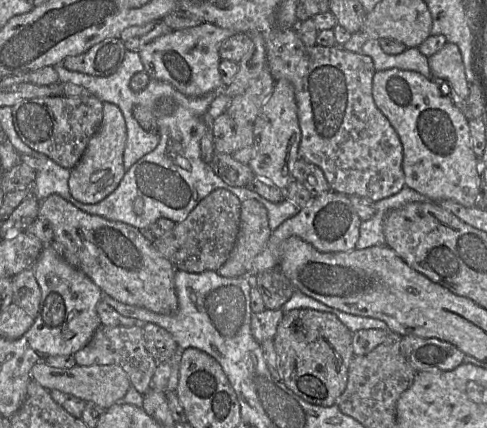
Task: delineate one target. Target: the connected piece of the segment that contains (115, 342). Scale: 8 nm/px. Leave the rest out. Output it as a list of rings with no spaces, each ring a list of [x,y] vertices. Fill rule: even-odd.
[[[142,324],[130,327],[100,325],[89,342],[73,354],[76,365],[118,365],[128,375],[131,385],[141,394],[151,389],[152,378],[158,364],[147,351],[144,343]]]

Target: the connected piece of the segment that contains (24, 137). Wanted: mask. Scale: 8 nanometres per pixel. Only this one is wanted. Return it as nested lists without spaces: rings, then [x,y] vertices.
[[[94,95],[29,98],[18,101],[11,108],[20,139],[33,150],[70,170],[81,159],[103,120],[103,102]]]

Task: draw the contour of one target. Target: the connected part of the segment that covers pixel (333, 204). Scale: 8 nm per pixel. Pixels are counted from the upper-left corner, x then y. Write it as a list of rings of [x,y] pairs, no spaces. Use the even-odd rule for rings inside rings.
[[[330,190],[326,193],[312,197],[311,201],[309,202],[309,204],[307,206],[301,208],[296,215],[285,220],[283,223],[281,223],[281,225],[276,230],[274,230],[272,232],[272,234],[273,234],[273,238],[275,238],[276,240],[281,240],[281,254],[282,254],[282,244],[290,236],[297,236],[297,237],[301,238],[302,240],[306,241],[307,243],[309,243],[311,246],[313,246],[316,250],[318,250],[320,252],[347,252],[347,251],[351,251],[351,250],[356,249],[355,245],[356,245],[357,240],[359,238],[359,231],[360,231],[361,222],[362,221],[360,220],[359,216],[357,215],[349,197],[344,194],[340,194],[340,193],[337,193],[337,192]]]

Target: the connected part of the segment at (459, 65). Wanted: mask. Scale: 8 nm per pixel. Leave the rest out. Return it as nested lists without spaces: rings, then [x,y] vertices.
[[[447,42],[440,51],[428,58],[428,64],[431,74],[446,81],[454,95],[467,99],[469,83],[466,80],[462,55],[456,44]]]

